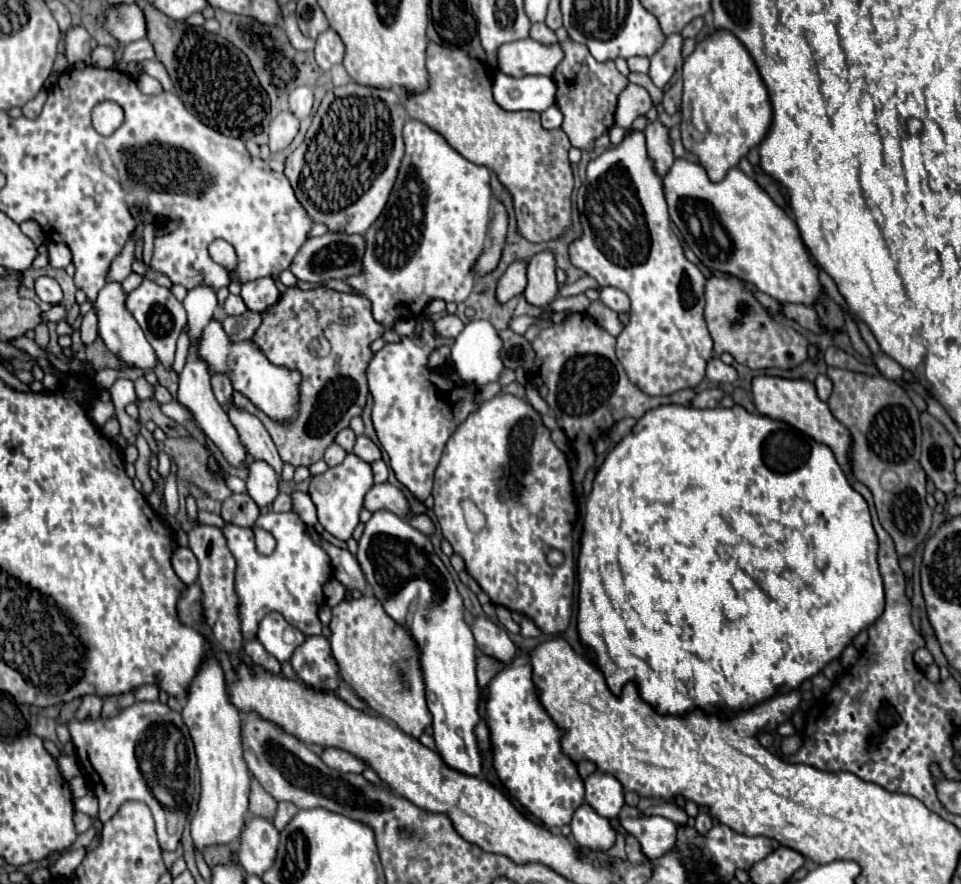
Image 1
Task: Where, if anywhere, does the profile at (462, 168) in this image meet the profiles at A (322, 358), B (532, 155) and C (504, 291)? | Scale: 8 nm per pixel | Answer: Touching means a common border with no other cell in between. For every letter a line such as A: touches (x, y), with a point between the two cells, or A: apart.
A: touches (372, 311)
B: touches (450, 144)
C: apart

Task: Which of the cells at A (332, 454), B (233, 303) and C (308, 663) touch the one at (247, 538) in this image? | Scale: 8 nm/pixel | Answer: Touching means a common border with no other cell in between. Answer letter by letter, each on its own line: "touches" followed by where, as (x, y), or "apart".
A: apart
B: apart
C: touches (314, 634)

